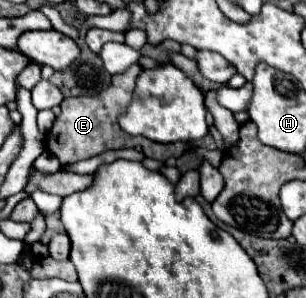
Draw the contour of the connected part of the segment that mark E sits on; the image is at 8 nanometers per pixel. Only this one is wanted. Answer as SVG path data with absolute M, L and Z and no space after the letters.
M132 65L124 73L112 75L112 83L104 91L100 91L100 95L70 97L70 99L62 101L62 105L60 105L62 111L56 117L52 129L44 137L46 149L60 159L62 167L76 163L76 161L82 161L82 159L88 159L88 157L94 157L94 155L100 155L102 151L108 151L108 149L128 149L128 147L132 147L132 149L140 149L146 157L152 157L156 161L168 159L168 155L180 157L190 149L190 145L184 143L184 141L162 145L162 143L154 143L154 141L144 139L144 137L130 137L130 135L120 131L118 115L122 115L126 105L132 101L132 91L134 91L134 85L136 85L140 71L142 71L140 65Z

